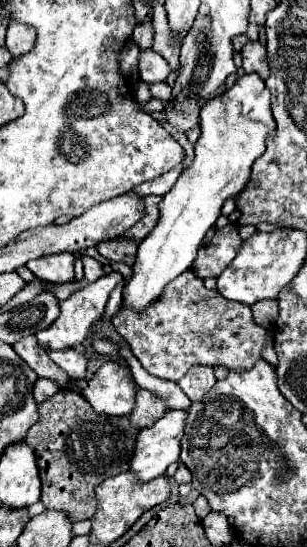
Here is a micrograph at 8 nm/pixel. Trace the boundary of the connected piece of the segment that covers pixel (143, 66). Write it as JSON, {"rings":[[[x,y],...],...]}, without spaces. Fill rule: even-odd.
{"rings":[[[147,49],[147,51],[141,51],[141,57],[139,57],[139,73],[145,83],[157,83],[157,81],[167,81],[171,67],[159,53]]]}

